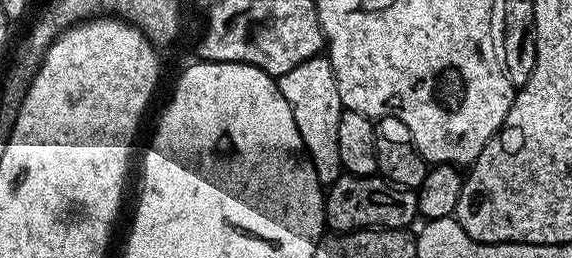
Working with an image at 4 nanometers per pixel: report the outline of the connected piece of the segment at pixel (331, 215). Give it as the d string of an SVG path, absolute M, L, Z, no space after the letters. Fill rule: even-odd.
M342 174L339 181L328 184L325 191L325 222L328 230L333 233L347 231L363 231L366 229L405 229L412 219L418 218L417 192L408 187L398 187L384 177L377 175L350 175Z

